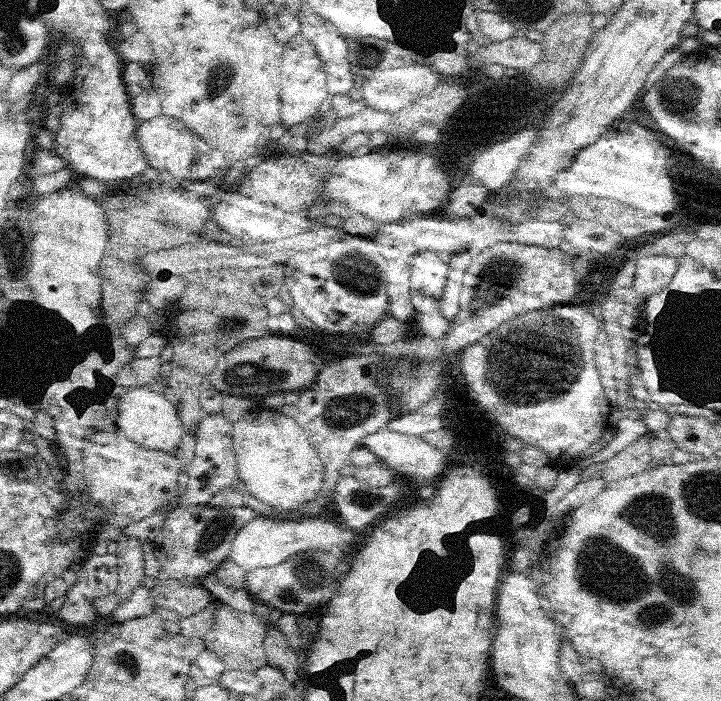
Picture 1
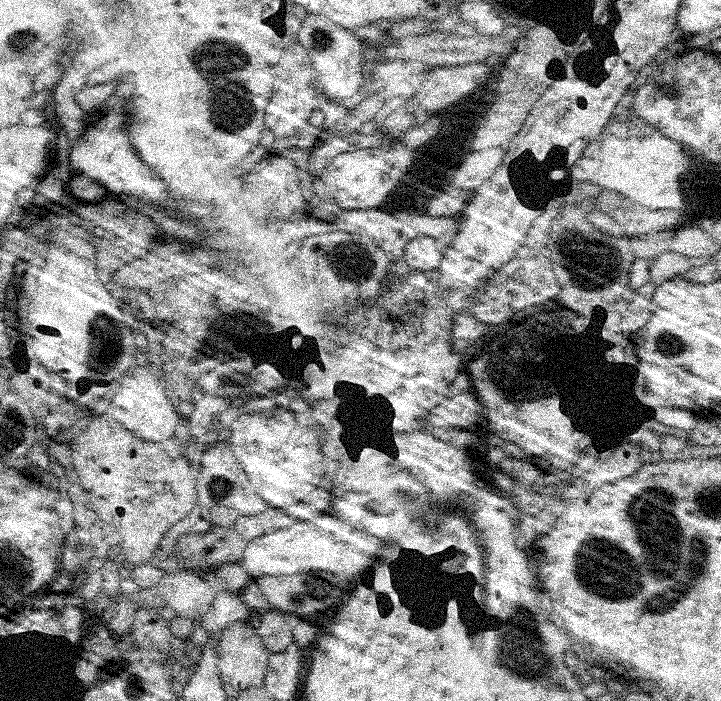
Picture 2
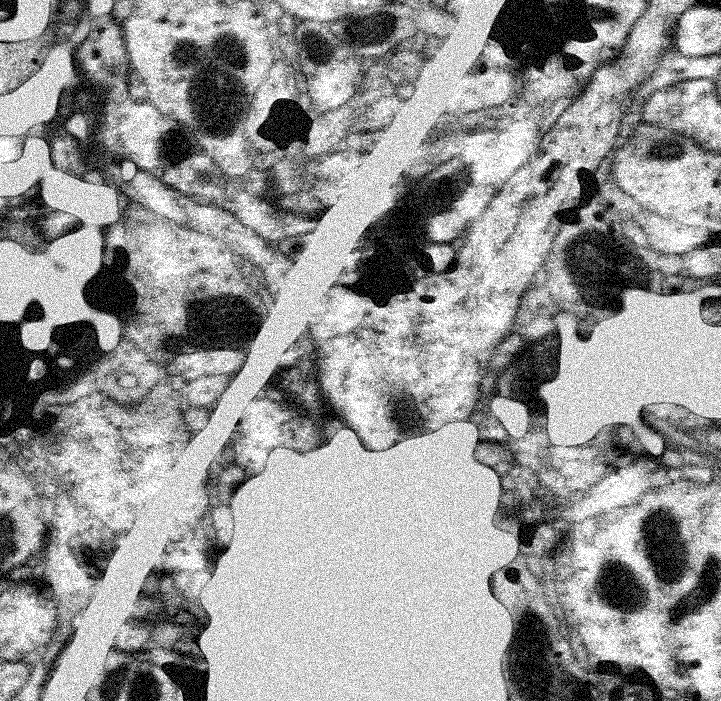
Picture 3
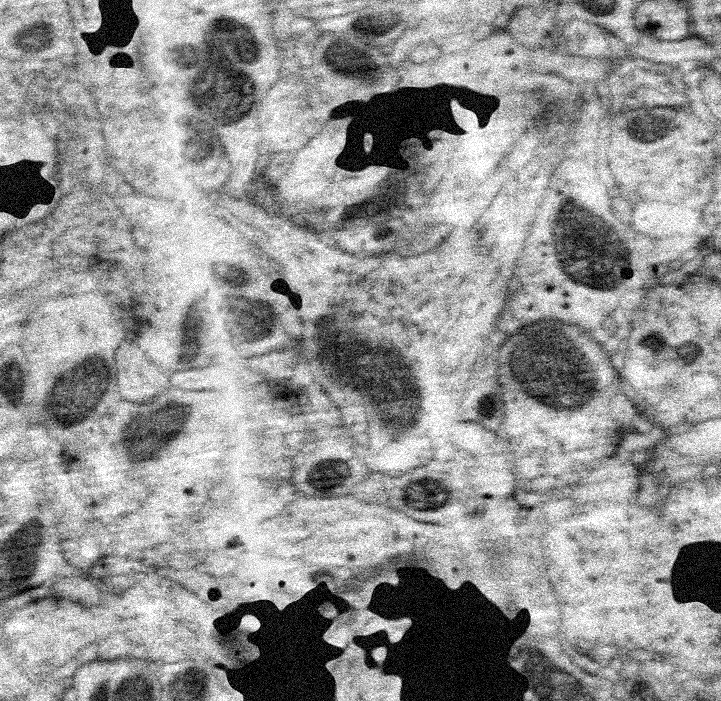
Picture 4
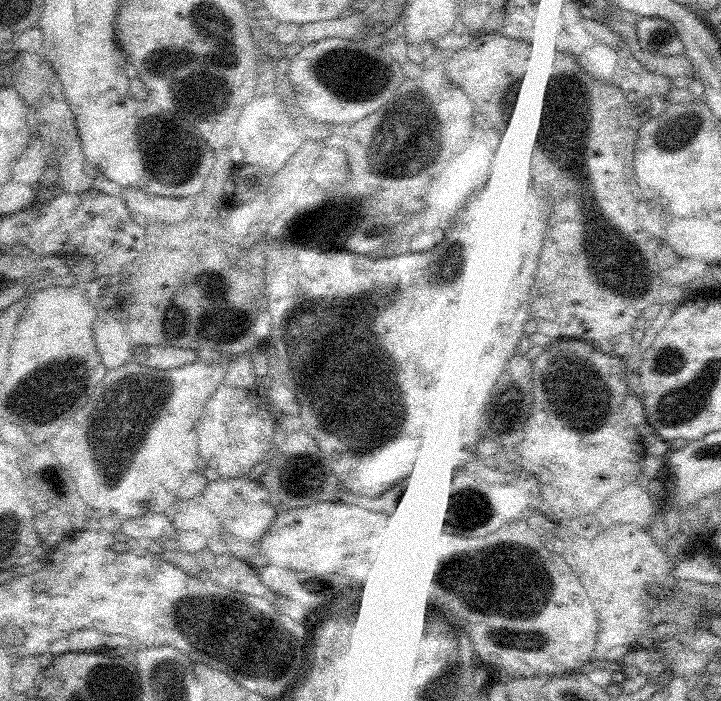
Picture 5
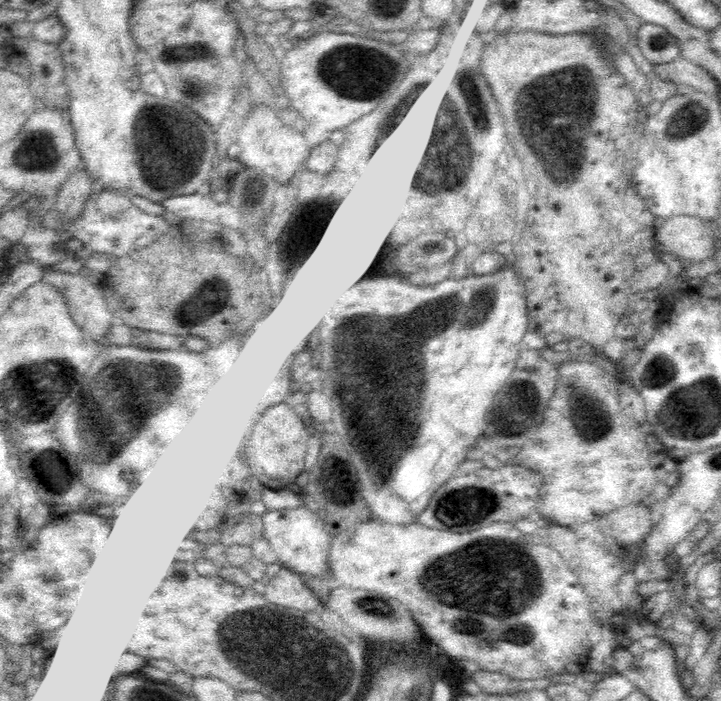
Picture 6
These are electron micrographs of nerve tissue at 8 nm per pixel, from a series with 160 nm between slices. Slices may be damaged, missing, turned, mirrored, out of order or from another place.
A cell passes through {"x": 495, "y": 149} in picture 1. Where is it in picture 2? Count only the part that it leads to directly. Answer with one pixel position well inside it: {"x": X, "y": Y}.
{"x": 476, "y": 168}

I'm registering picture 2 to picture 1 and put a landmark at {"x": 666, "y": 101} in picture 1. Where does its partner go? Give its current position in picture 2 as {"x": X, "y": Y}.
{"x": 662, "y": 94}

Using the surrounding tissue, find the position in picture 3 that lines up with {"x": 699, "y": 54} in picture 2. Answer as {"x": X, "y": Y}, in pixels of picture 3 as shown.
{"x": 714, "y": 67}

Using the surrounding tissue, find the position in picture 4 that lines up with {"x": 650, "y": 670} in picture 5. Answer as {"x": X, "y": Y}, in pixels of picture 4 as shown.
{"x": 631, "y": 655}

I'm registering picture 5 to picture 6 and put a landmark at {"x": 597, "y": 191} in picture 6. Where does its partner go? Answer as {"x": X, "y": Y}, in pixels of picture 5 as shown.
{"x": 604, "y": 189}

